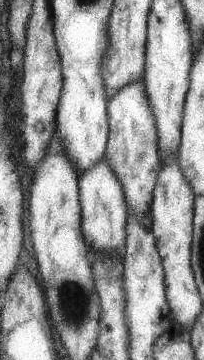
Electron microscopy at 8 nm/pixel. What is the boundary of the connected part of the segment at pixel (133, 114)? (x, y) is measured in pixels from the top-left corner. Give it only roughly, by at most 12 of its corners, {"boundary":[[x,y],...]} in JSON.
{"boundary":[[142,78],[106,106],[103,158],[128,215],[150,215],[160,166]]}

